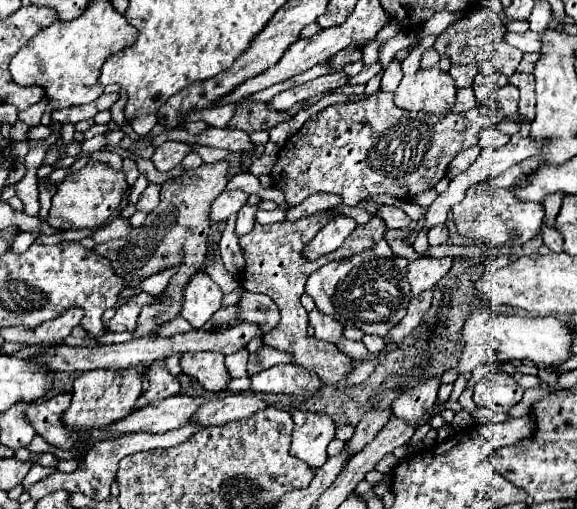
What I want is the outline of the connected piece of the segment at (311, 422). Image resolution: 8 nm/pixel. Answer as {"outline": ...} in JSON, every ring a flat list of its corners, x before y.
{"outline":[[293,411,291,417,295,421,291,455,311,469,323,467,327,461,327,445,335,437,335,423,323,413,309,411]]}

